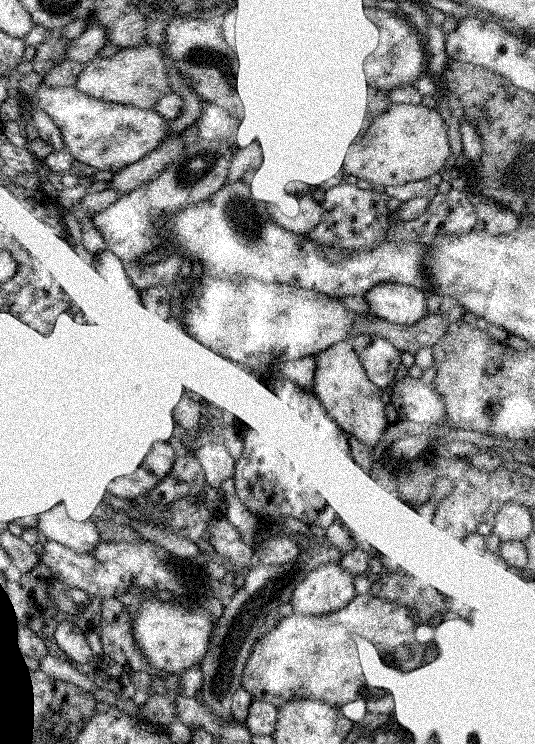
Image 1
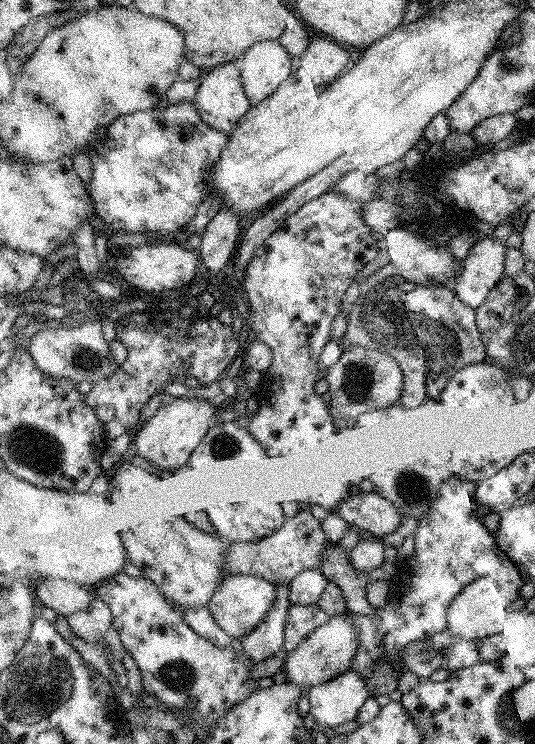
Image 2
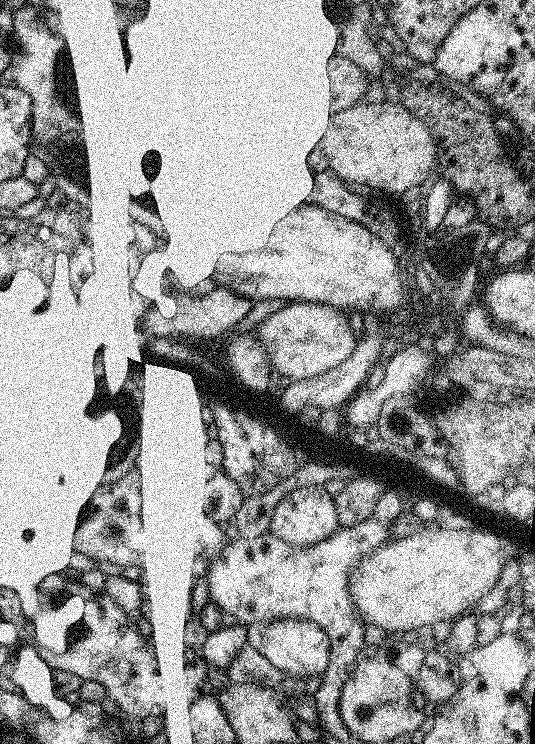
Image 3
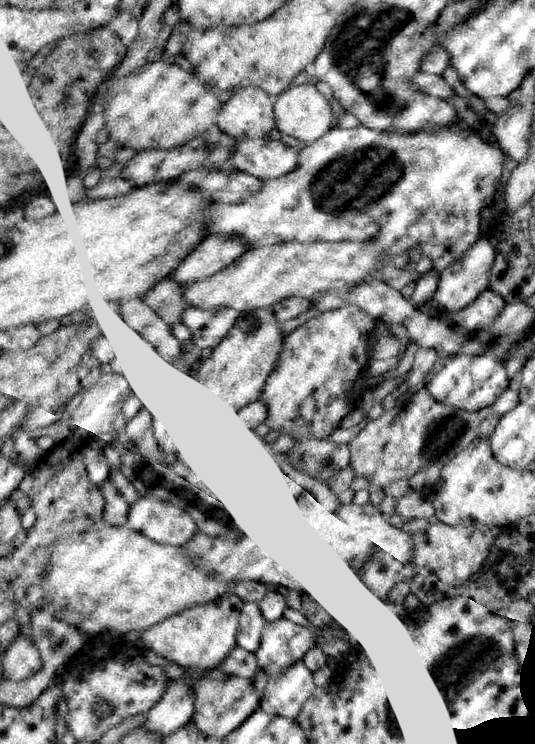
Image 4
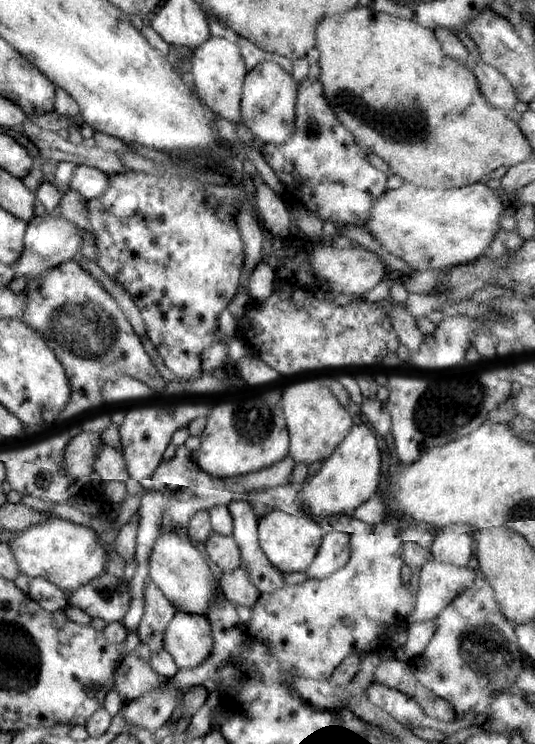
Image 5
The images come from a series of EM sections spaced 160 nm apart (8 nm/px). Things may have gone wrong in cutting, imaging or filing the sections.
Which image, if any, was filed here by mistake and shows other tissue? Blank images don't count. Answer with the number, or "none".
none

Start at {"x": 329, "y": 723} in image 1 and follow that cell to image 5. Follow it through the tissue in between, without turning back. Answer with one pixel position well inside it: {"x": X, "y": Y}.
{"x": 290, "y": 542}

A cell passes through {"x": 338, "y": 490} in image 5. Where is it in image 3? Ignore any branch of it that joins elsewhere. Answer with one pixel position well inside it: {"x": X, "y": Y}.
{"x": 252, "y": 581}

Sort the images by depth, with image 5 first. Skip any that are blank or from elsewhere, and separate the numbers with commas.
5, 2, 3, 4, 1

